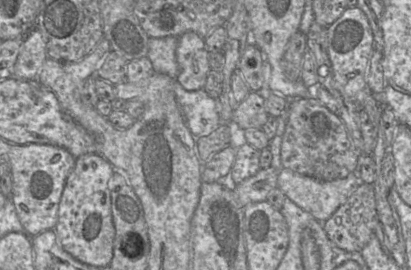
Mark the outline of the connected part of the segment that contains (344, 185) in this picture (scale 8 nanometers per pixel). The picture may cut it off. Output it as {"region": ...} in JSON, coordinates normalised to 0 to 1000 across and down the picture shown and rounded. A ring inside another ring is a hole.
{"region":[[[686,622],[674,693],[698,733],[786,826],[844,741],[876,674],[864,641],[837,663],[791,674]]]}

